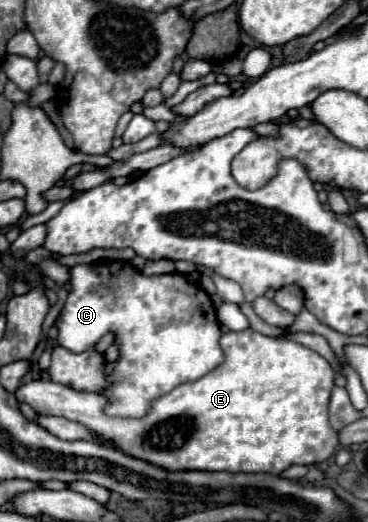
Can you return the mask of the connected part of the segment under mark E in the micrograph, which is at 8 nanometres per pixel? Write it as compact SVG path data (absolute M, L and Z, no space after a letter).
M252 328L248 330L242 330L242 332L226 332L222 334L220 338L220 344L222 344L222 352L224 352L224 362L208 372L206 376L202 376L200 380L196 382L186 382L186 384L180 384L176 386L172 392L156 398L152 404L150 404L150 412L142 418L114 418L114 416L108 416L104 412L108 400L104 394L96 394L96 392L78 392L70 386L64 386L64 384L54 384L54 382L44 382L44 380L34 380L30 384L24 384L16 390L16 398L20 402L26 402L34 408L34 412L38 414L48 414L48 416L64 416L72 422L80 422L82 426L88 428L88 432L94 436L94 438L100 438L104 446L112 446L112 448L118 448L120 452L126 452L126 456L134 456L136 460L150 460L150 464L158 464L158 468L170 468L170 472L180 472L182 468L194 468L194 470L206 470L206 472L218 472L218 470L224 470L224 472L268 472L268 474L282 474L288 466L294 466L294 464L320 464L324 460L328 460L332 454L334 454L334 448L338 444L338 434L336 430L330 426L328 422L328 400L330 400L330 392L334 388L334 370L330 366L330 380L328 380L328 362L316 354L314 350L298 344L298 342L292 342L292 340L286 340L286 338L270 338L270 336L264 336L264 334L258 334L254 332Z

